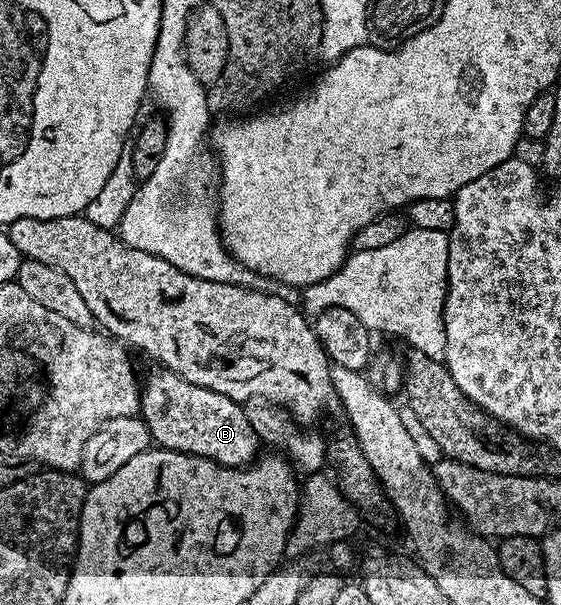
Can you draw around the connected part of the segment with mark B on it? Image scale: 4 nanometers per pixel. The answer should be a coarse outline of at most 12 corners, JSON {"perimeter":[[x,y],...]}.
{"perimeter":[[150,365],[139,417],[162,450],[244,468],[245,406]]}

